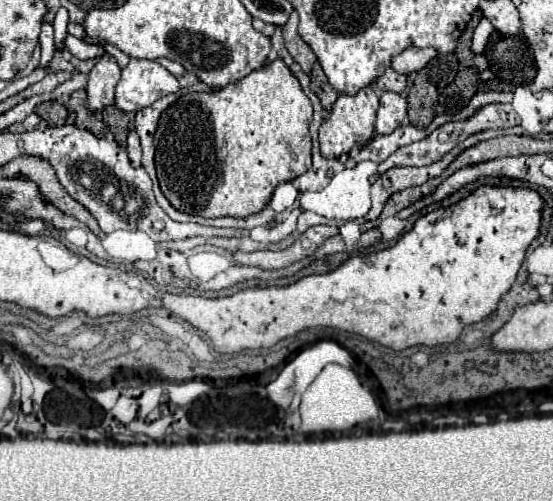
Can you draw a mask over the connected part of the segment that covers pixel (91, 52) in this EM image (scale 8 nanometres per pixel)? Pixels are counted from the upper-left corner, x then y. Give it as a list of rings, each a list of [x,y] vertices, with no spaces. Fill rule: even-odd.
[[[68,35],[68,37],[64,39],[64,47],[66,47],[74,57],[78,57],[78,59],[96,59],[96,57],[104,55],[104,49],[102,49],[102,47],[96,45],[96,49],[90,49],[88,43],[84,43],[84,41],[80,41],[80,39],[72,37],[72,35]]]

